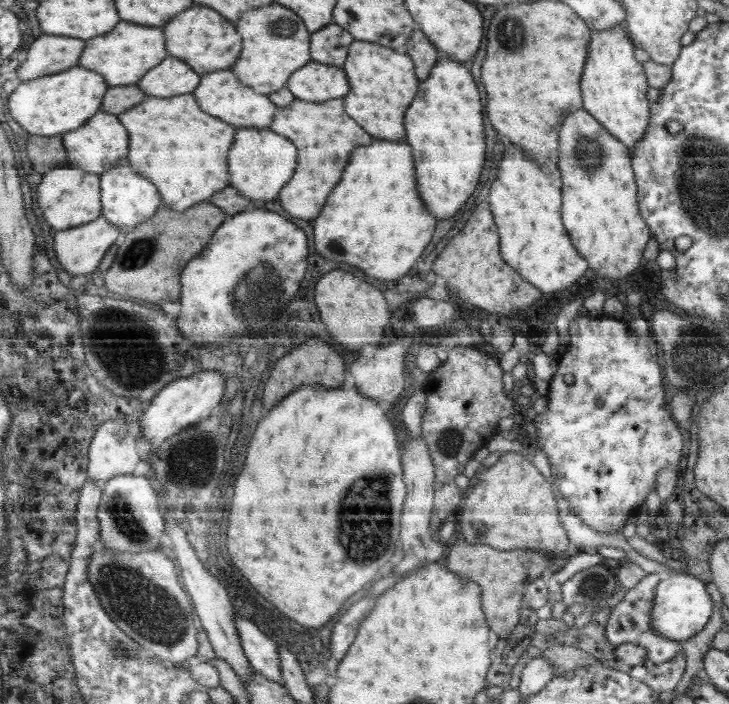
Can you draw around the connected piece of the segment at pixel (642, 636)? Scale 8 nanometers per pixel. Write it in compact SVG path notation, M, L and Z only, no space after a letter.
M648 574L634 588L626 591L624 598L616 606L609 609L610 613L605 626L606 640L613 647L616 648L626 643L638 644L646 650L647 659L656 666L674 659L674 656L678 656L682 652L683 643L682 641L662 637L658 632L651 629L651 610L655 600L655 588L659 584L659 579L659 575Z

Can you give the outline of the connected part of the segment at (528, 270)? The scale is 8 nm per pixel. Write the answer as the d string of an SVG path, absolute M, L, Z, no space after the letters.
M508 146L498 168L498 178L488 194L490 212L496 212L496 224L500 224L500 248L504 248L504 260L543 293L570 288L582 278L589 265L572 246L560 220L562 177L556 164L544 162L544 165L538 165L538 162L524 158L520 146Z

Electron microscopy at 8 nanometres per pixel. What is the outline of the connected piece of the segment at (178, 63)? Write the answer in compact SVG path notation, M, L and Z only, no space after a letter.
M170 56L153 68L139 84L150 97L172 98L194 93L201 82L201 74L187 61Z

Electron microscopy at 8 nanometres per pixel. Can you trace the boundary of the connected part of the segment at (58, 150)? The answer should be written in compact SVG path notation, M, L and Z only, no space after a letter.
M65 134L56 136L31 135L27 152L38 172L50 173L69 166L70 155L65 147Z

